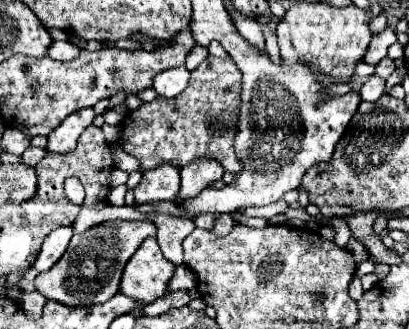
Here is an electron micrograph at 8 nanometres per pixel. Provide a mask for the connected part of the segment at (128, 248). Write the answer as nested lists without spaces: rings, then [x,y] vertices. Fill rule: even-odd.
[[[109,221],[73,235],[67,251],[45,273],[35,277],[35,289],[57,303],[69,307],[87,307],[105,303],[119,291],[119,279],[125,263],[137,251],[145,237],[155,237],[157,227],[151,221]]]

